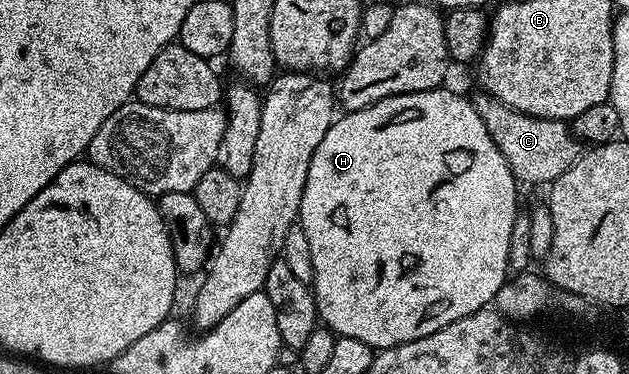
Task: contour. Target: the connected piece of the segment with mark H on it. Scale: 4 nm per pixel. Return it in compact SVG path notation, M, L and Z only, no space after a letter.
M449 86L432 88L422 92L408 92L398 96L388 96L382 100L377 100L363 110L338 115L334 119L332 126L327 130L327 134L323 134L323 142L319 142L319 146L315 146L311 166L307 170L307 186L303 186L303 202L301 203L301 215L299 217L300 226L307 234L307 242L311 242L311 264L315 266L311 287L313 297L317 300L317 315L320 323L324 327L330 328L337 336L359 338L359 342L367 342L367 346L380 350L382 348L393 348L396 344L402 344L403 342L411 342L415 338L427 338L427 334L435 334L435 330L443 330L443 326L451 326L451 322L459 322L459 318L467 318L467 314L475 314L480 308L490 307L499 294L500 288L506 284L511 276L509 251L513 248L513 231L515 230L515 222L519 218L519 211L517 212L517 188L519 189L519 181L514 176L511 166L507 166L507 158L503 158L499 146L495 146L495 138L487 130L483 118L479 118L476 103L472 99L468 100L467 97L460 96L457 92L452 92Z

